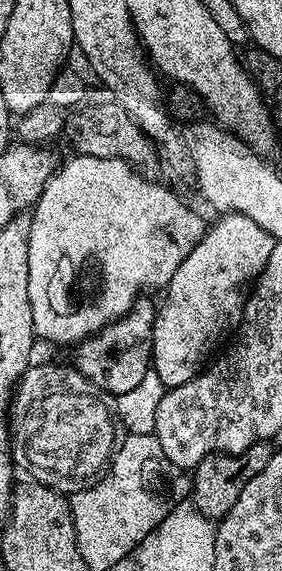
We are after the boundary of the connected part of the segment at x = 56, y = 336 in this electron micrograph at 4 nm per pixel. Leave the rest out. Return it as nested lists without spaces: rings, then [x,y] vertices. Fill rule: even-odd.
[[[73,155],[69,162],[58,168],[55,176],[49,180],[47,187],[42,191],[41,197],[31,210],[31,243],[27,247],[27,295],[31,295],[31,311],[33,312],[33,332],[38,338],[45,341],[54,341],[57,345],[76,346],[89,337],[96,335],[103,327],[112,321],[117,321],[129,313],[131,308],[142,296],[145,289],[164,290],[169,280],[175,275],[179,263],[191,255],[191,251],[205,237],[207,221],[204,221],[193,209],[188,209],[171,190],[170,186],[156,185],[148,181],[134,166],[127,161],[111,159],[110,157],[87,157]]]

